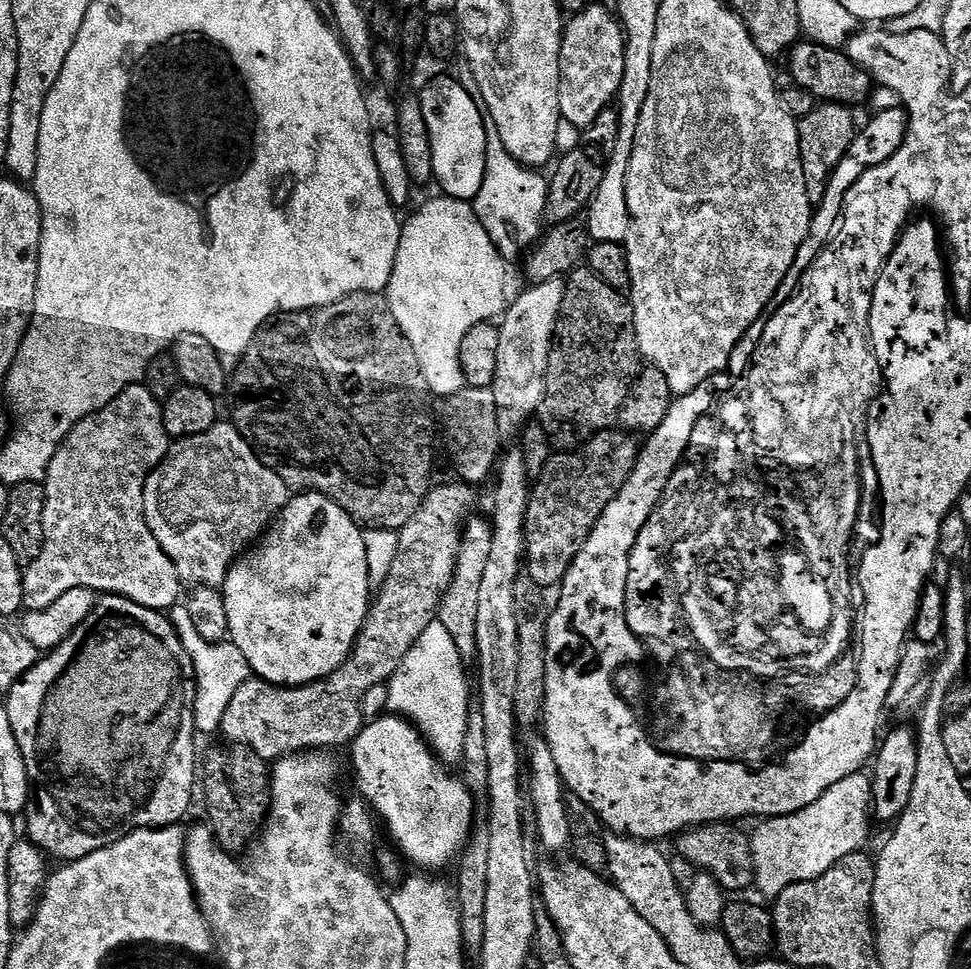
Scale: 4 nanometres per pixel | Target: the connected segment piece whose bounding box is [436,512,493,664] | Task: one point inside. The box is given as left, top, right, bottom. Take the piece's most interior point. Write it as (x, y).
(458, 610)

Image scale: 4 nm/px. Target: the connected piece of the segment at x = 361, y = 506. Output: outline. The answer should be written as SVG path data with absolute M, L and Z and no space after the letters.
M355 292L338 302L321 308L307 308L301 312L281 312L278 317L264 323L260 331L246 345L245 356L240 360L240 369L231 377L230 392L237 396L232 408L231 423L240 435L252 445L267 468L272 468L292 490L321 492L341 504L361 525L372 530L399 530L414 518L422 506L432 480L432 436L428 433L428 416L412 401L412 392L422 388L422 377L417 367L416 355L410 341L400 332L396 320L388 309L388 300L374 292Z

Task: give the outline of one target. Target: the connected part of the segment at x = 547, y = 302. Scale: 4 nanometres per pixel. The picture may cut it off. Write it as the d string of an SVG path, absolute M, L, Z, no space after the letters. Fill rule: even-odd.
M553 278L528 286L532 288L526 289L516 301L511 301L499 321L498 366L491 390L501 425L507 426L514 423L519 416L531 417L535 413L535 406L538 404L538 363L549 337L548 329L560 317L564 285L563 279Z

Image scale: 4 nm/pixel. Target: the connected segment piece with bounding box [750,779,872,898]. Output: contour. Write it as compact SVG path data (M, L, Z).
M847 779L835 784L822 794L810 806L806 806L797 812L791 812L785 816L774 816L765 819L756 828L756 833L751 833L750 845L752 847L752 866L754 869L754 884L761 888L769 898L775 898L780 892L786 890L794 883L802 883L803 880L817 879L826 874L836 862L846 858L852 852L859 852L865 847L868 840L868 822L872 820L871 805L868 801L872 798L871 787L851 786Z

